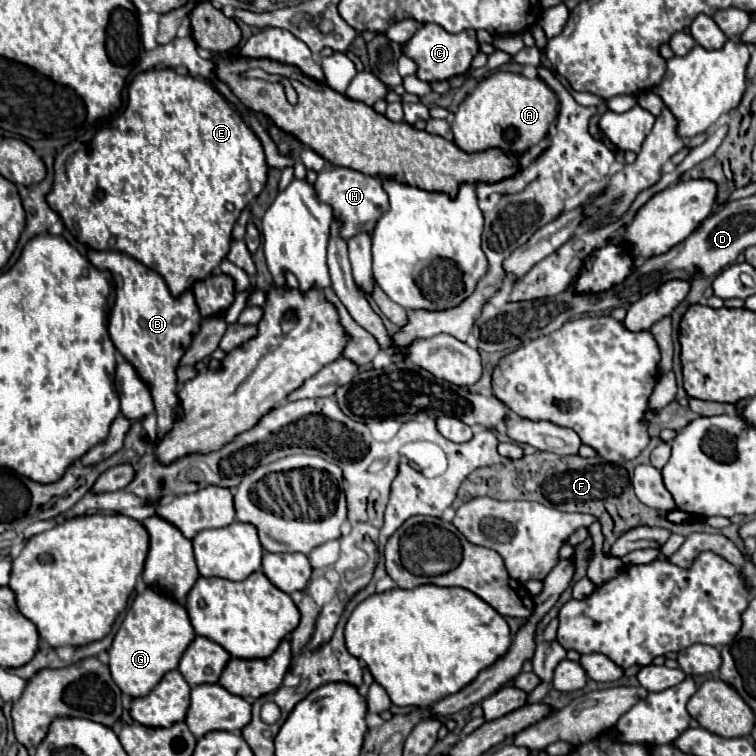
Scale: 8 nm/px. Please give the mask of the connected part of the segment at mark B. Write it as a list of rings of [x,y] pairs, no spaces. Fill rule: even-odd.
[[[88,251],[88,259],[94,267],[106,269],[112,275],[112,285],[116,291],[116,303],[110,313],[110,337],[120,351],[120,355],[138,371],[142,381],[150,387],[156,415],[158,415],[158,439],[172,431],[174,421],[180,415],[178,397],[178,377],[176,369],[180,365],[186,347],[190,347],[192,337],[200,331],[202,315],[198,311],[192,291],[184,291],[178,299],[170,295],[164,279],[154,271],[146,269],[142,263],[130,259],[124,253],[112,251]]]

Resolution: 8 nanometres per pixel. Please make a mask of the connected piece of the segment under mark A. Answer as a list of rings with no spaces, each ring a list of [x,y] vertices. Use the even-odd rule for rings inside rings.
[[[494,73],[482,79],[460,103],[450,127],[454,143],[466,153],[486,151],[492,147],[510,153],[524,153],[548,133],[554,117],[556,95],[546,87],[546,83],[542,83],[542,79],[528,79],[520,73]]]

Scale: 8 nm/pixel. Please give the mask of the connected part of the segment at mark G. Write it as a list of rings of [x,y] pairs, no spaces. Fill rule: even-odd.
[[[150,587],[144,589],[144,593],[136,595],[136,599],[132,601],[132,607],[128,609],[108,649],[108,667],[114,683],[120,687],[122,693],[126,693],[132,699],[148,695],[158,685],[162,675],[178,667],[182,653],[194,637],[194,627],[182,603],[172,601]]]

